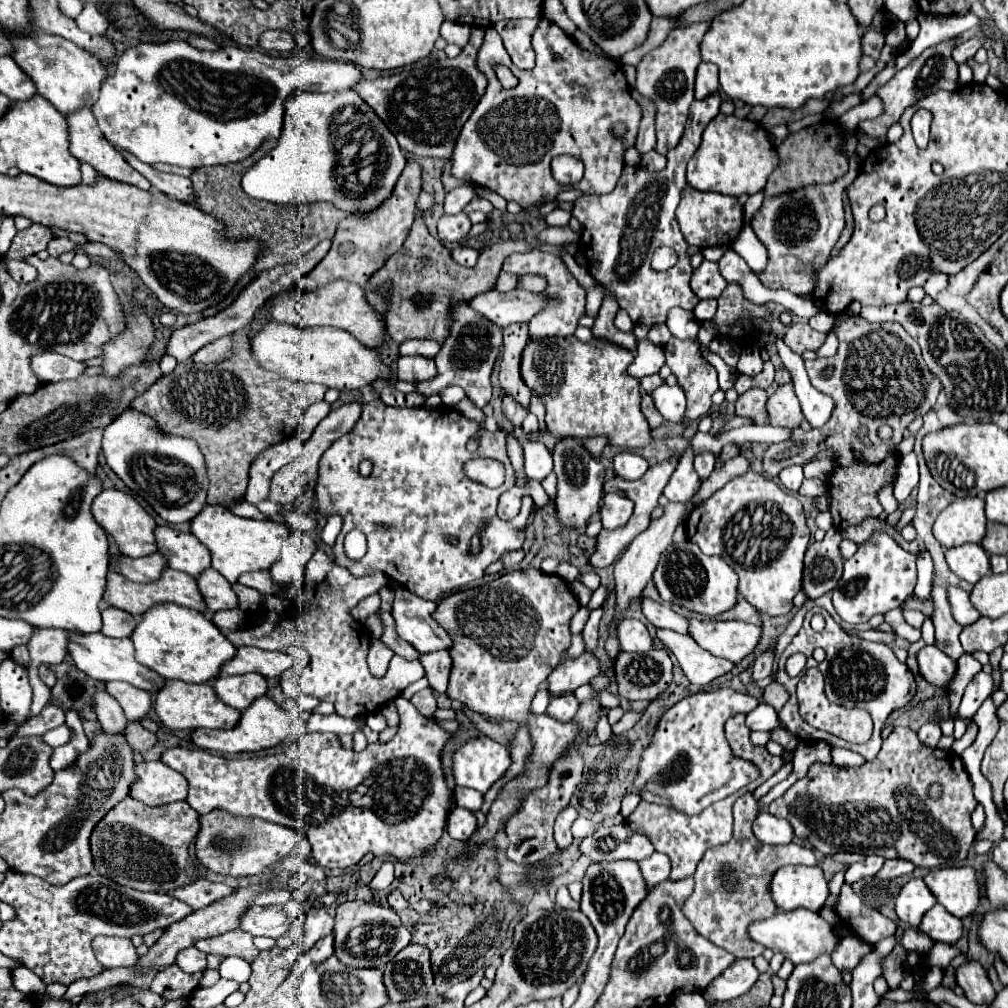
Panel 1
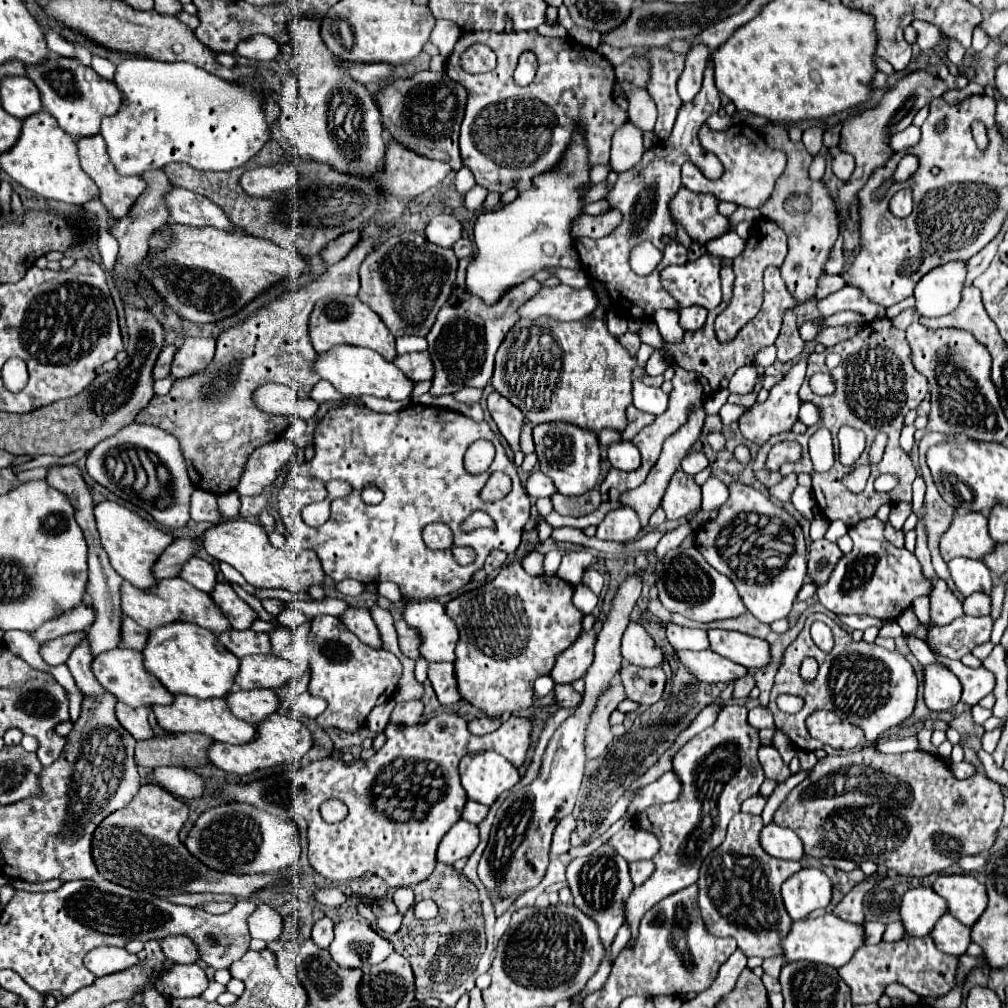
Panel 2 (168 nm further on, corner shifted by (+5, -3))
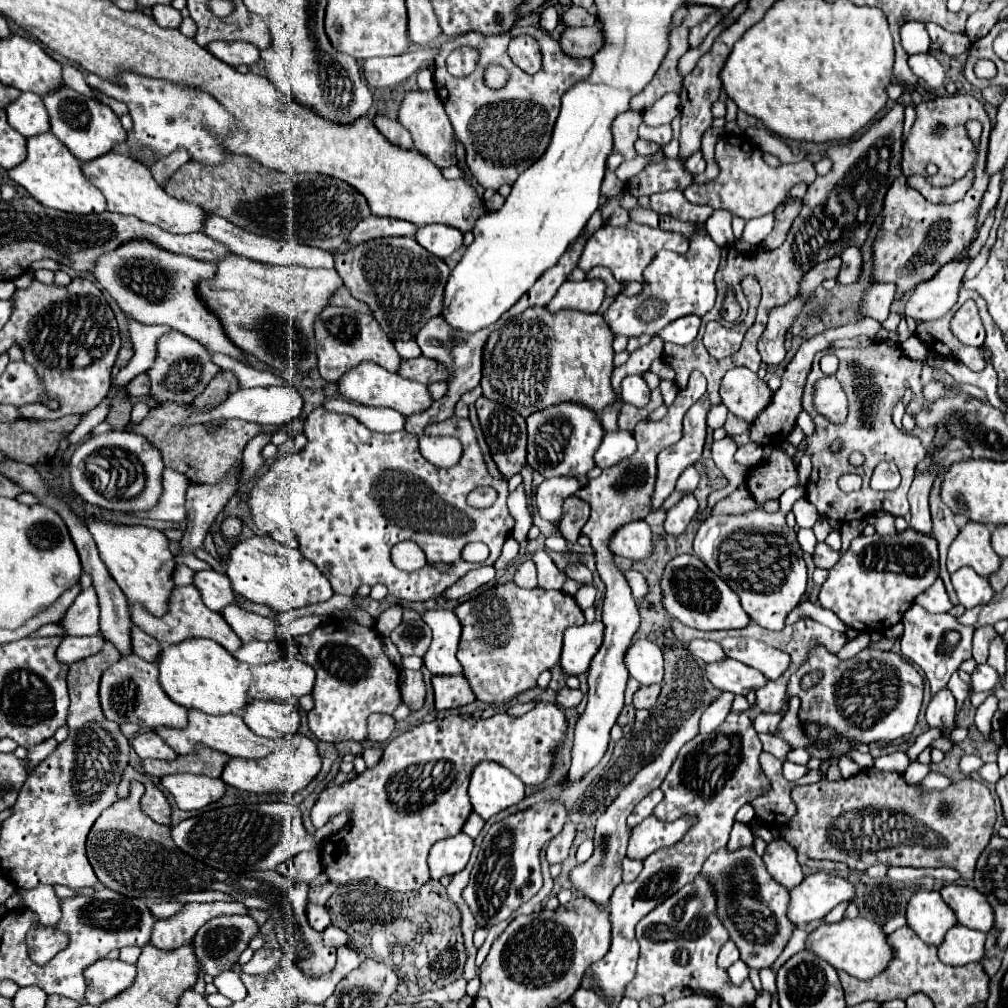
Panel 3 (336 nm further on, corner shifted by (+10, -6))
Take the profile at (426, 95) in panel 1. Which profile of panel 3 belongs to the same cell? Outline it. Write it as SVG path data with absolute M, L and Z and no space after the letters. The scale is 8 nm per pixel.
M410 91L398 113L398 121L412 133L414 147L424 153L434 165L438 167L450 167L456 165L456 151L454 151L454 129L450 125L450 119L444 113L444 105L438 99L434 91Z

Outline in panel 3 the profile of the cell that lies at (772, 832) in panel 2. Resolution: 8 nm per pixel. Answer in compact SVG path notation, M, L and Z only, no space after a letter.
M776 839L776 841L768 843L764 863L766 863L768 873L788 891L798 887L804 879L802 867L796 861L796 851L782 839Z

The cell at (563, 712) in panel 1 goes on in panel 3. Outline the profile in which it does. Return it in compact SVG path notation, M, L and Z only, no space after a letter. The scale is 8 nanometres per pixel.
M562 687L562 689L556 693L556 705L564 707L564 709L576 707L580 701L582 701L582 691L580 691L580 689L568 689L568 687Z

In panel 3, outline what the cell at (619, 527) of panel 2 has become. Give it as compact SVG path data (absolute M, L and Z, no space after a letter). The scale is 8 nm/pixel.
M634 521L630 525L624 525L616 535L614 541L610 541L610 549L626 559L642 561L654 553L654 541L652 541L652 529L646 521Z

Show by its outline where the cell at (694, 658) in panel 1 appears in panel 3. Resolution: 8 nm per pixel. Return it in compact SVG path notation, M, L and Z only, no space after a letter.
M734 659L720 661L718 665L708 665L706 673L714 687L734 695L748 695L750 691L756 691L768 683L768 679L758 669Z

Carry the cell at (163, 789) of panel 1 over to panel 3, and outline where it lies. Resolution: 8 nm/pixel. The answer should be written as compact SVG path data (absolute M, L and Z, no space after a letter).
M168 775L162 779L162 785L174 795L182 811L202 809L226 793L222 779L210 779L206 775Z

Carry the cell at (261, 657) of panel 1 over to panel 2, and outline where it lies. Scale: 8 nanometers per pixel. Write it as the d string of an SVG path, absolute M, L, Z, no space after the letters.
M271 654L245 656L241 658L235 684L243 690L251 688L281 688L289 680L299 678L307 670L307 662L293 664L285 658L275 658Z

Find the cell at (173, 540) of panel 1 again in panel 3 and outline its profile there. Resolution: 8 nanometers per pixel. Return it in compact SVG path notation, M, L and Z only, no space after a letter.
M214 569L198 571L194 577L194 587L202 593L206 607L210 607L212 611L222 611L224 607L236 603L236 593L230 585L228 575Z

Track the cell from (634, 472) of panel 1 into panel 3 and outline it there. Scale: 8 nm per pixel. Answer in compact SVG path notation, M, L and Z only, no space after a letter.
M610 431L604 435L598 451L594 453L594 463L602 469L616 465L618 461L630 457L636 449L636 441L628 431Z

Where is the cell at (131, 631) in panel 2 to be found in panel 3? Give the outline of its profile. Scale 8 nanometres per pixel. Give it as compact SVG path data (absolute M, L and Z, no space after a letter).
M132 625L132 649L138 657L142 657L150 663L156 663L160 651L162 651L162 645L160 645L160 641L156 641L148 633L144 633L140 627Z

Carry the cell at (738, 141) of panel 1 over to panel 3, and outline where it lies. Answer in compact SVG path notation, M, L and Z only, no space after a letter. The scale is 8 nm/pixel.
M724 137L716 143L716 163L720 167L720 173L710 183L690 185L688 189L684 189L684 195L690 203L710 205L712 209L726 209L732 215L748 221L748 219L756 219L756 217L762 217L762 215L774 211L796 183L810 185L816 179L816 171L810 161L798 161L798 163L790 163L790 165L770 167L764 163L758 147L750 145L748 149L744 149L742 145L744 145L744 139L740 139L740 143L738 143L728 137Z

